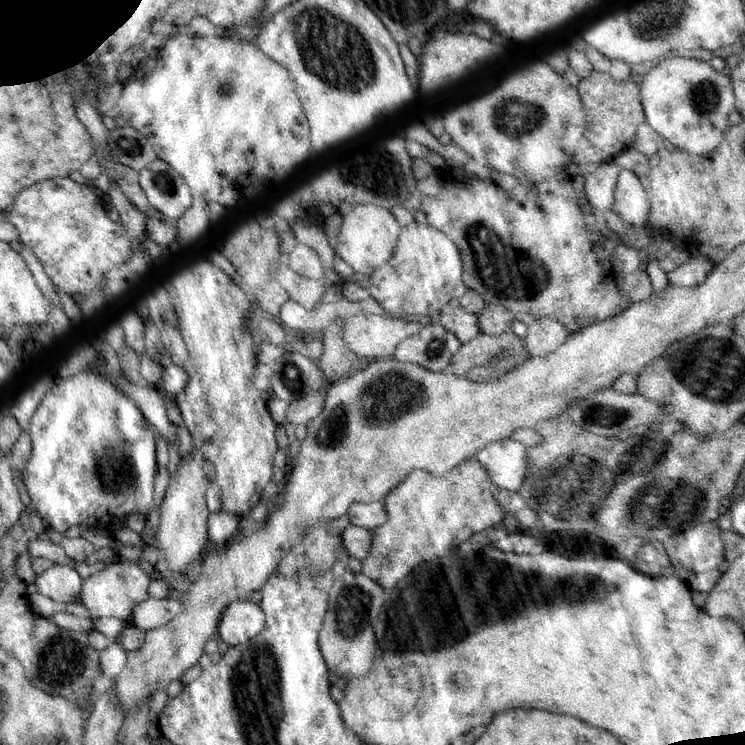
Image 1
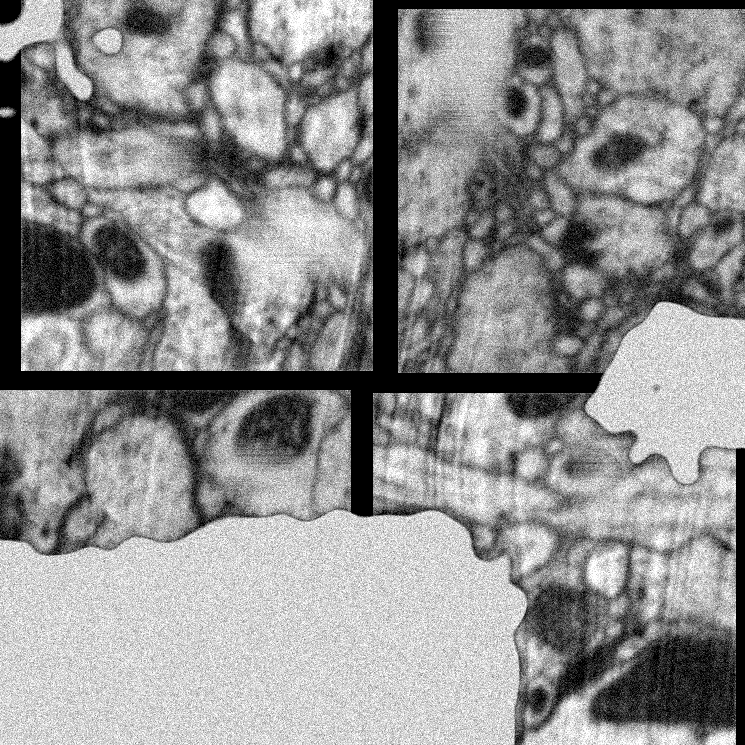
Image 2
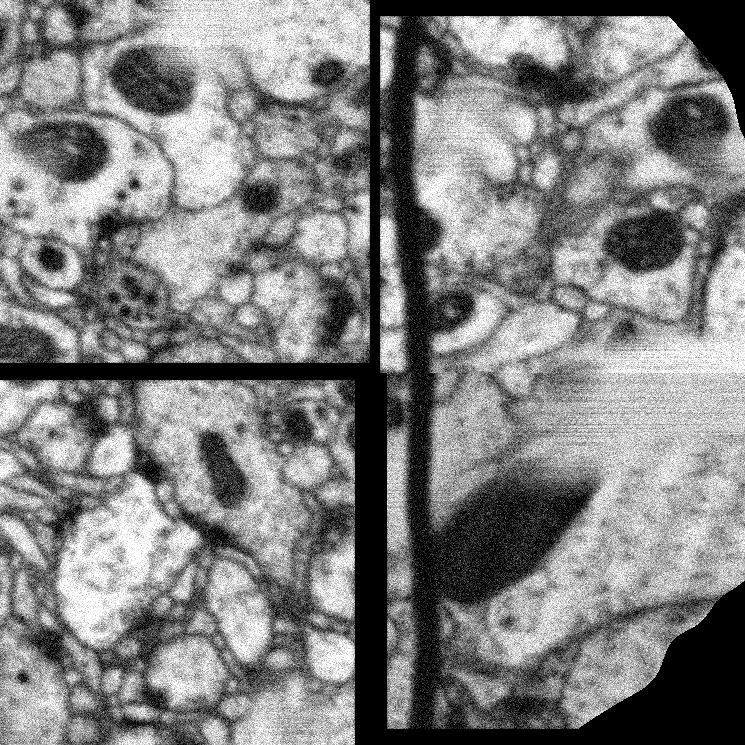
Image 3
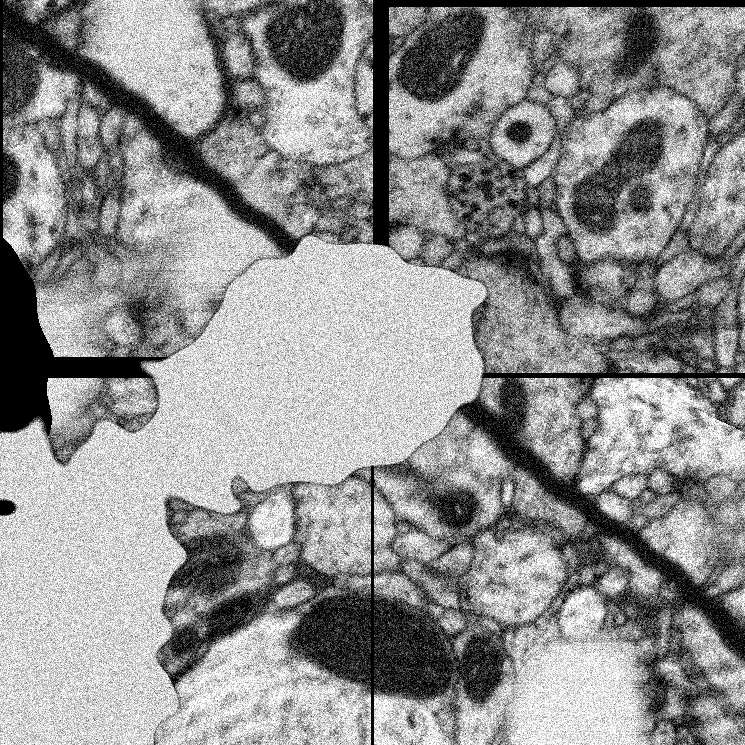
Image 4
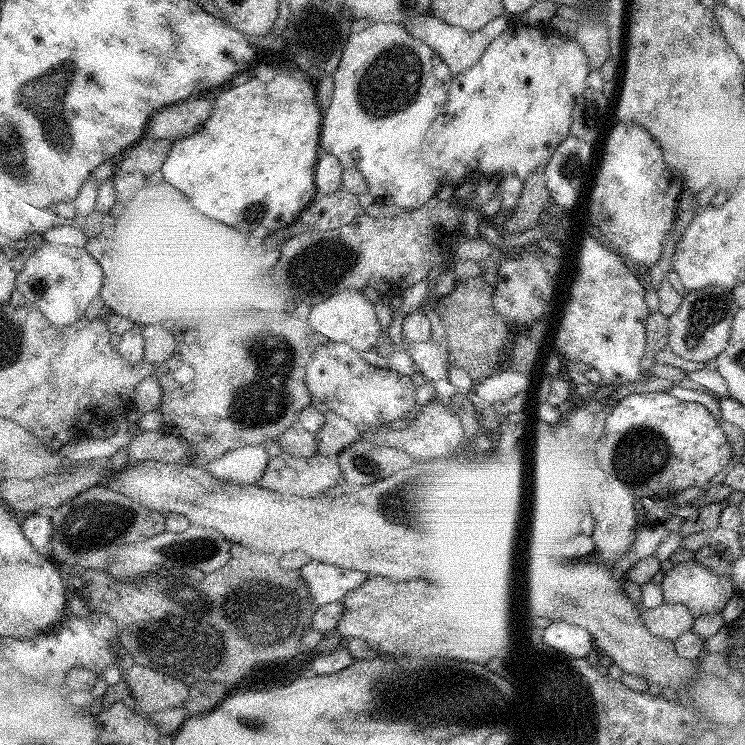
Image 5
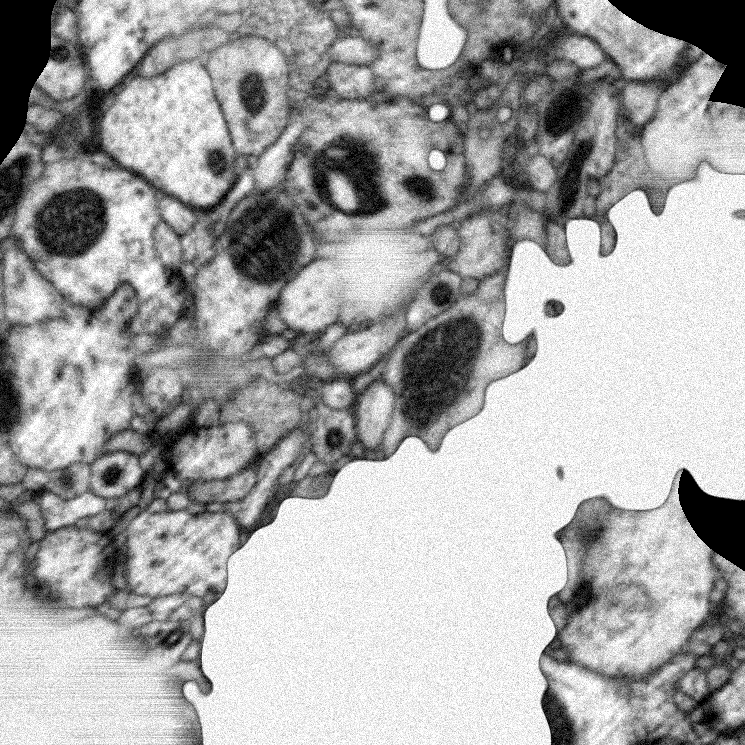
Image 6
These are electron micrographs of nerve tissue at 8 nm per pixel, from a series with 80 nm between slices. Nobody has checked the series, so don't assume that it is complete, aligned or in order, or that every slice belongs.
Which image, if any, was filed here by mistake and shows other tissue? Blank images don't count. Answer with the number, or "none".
none

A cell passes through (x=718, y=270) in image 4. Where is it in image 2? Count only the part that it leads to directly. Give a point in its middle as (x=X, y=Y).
(x=694, y=216)

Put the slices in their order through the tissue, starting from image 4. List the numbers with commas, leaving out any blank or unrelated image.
4, 3, 2, 1, 5, 6

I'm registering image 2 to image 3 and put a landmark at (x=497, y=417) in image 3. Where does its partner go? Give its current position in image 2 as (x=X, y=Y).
(x=639, y=594)

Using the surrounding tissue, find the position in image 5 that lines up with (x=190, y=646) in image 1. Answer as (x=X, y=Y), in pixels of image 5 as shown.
(x=624, y=659)

